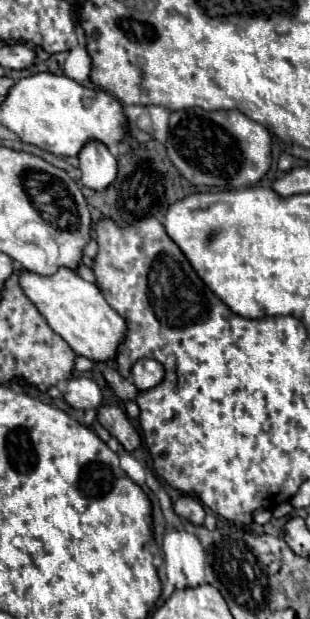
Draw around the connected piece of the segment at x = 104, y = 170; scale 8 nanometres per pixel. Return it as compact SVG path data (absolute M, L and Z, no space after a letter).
M98 140L86 142L78 152L78 160L82 184L92 190L104 190L104 186L108 186L108 182L116 178L116 158Z

